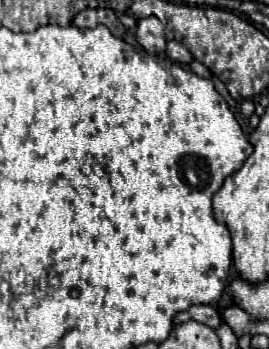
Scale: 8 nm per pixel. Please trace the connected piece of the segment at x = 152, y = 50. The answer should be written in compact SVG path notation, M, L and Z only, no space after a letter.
M156 16L142 18L138 22L138 32L136 32L138 44L148 52L148 54L162 54L166 50L166 38L164 38L164 24Z

